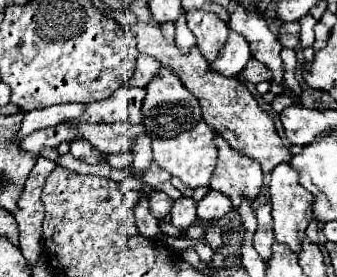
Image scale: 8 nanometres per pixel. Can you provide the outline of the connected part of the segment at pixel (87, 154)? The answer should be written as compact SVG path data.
M73 141L71 143L71 149L69 149L69 153L75 157L75 159L81 159L81 161L85 161L85 163L91 163L91 165L95 165L95 163L99 163L99 151L95 149L95 147L91 147L87 141Z

